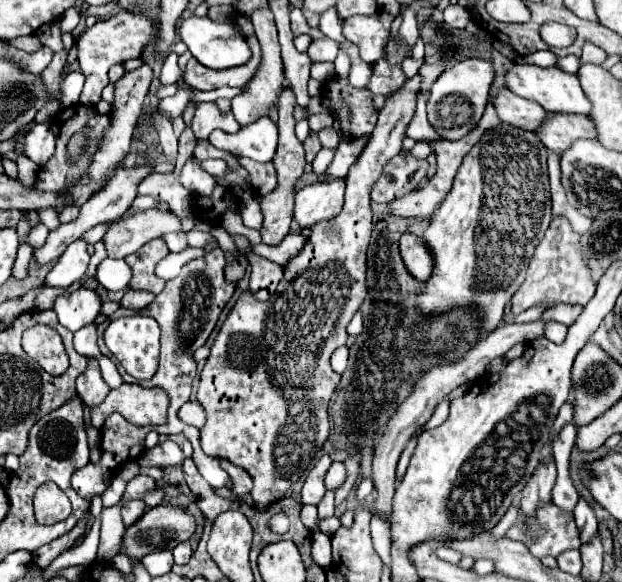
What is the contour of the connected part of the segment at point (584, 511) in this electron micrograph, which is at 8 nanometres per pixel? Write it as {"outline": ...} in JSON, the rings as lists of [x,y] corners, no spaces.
{"outline":[[[579,496],[579,502],[577,502],[573,514],[575,514],[575,524],[577,524],[579,532],[581,532],[581,542],[591,540],[591,536],[595,536],[595,532],[597,532],[599,520],[597,520],[593,508],[589,506],[589,502]]]}

